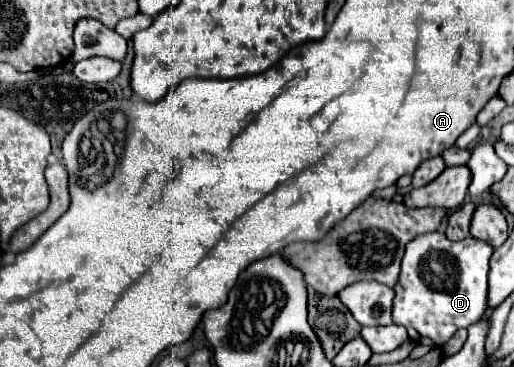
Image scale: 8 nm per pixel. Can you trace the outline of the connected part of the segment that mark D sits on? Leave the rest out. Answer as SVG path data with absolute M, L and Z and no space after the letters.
M430 232L410 240L396 284L394 322L408 330L412 342L428 338L434 346L442 346L458 328L468 328L480 320L486 314L488 260L492 252L490 244L472 236L450 242L442 232Z

